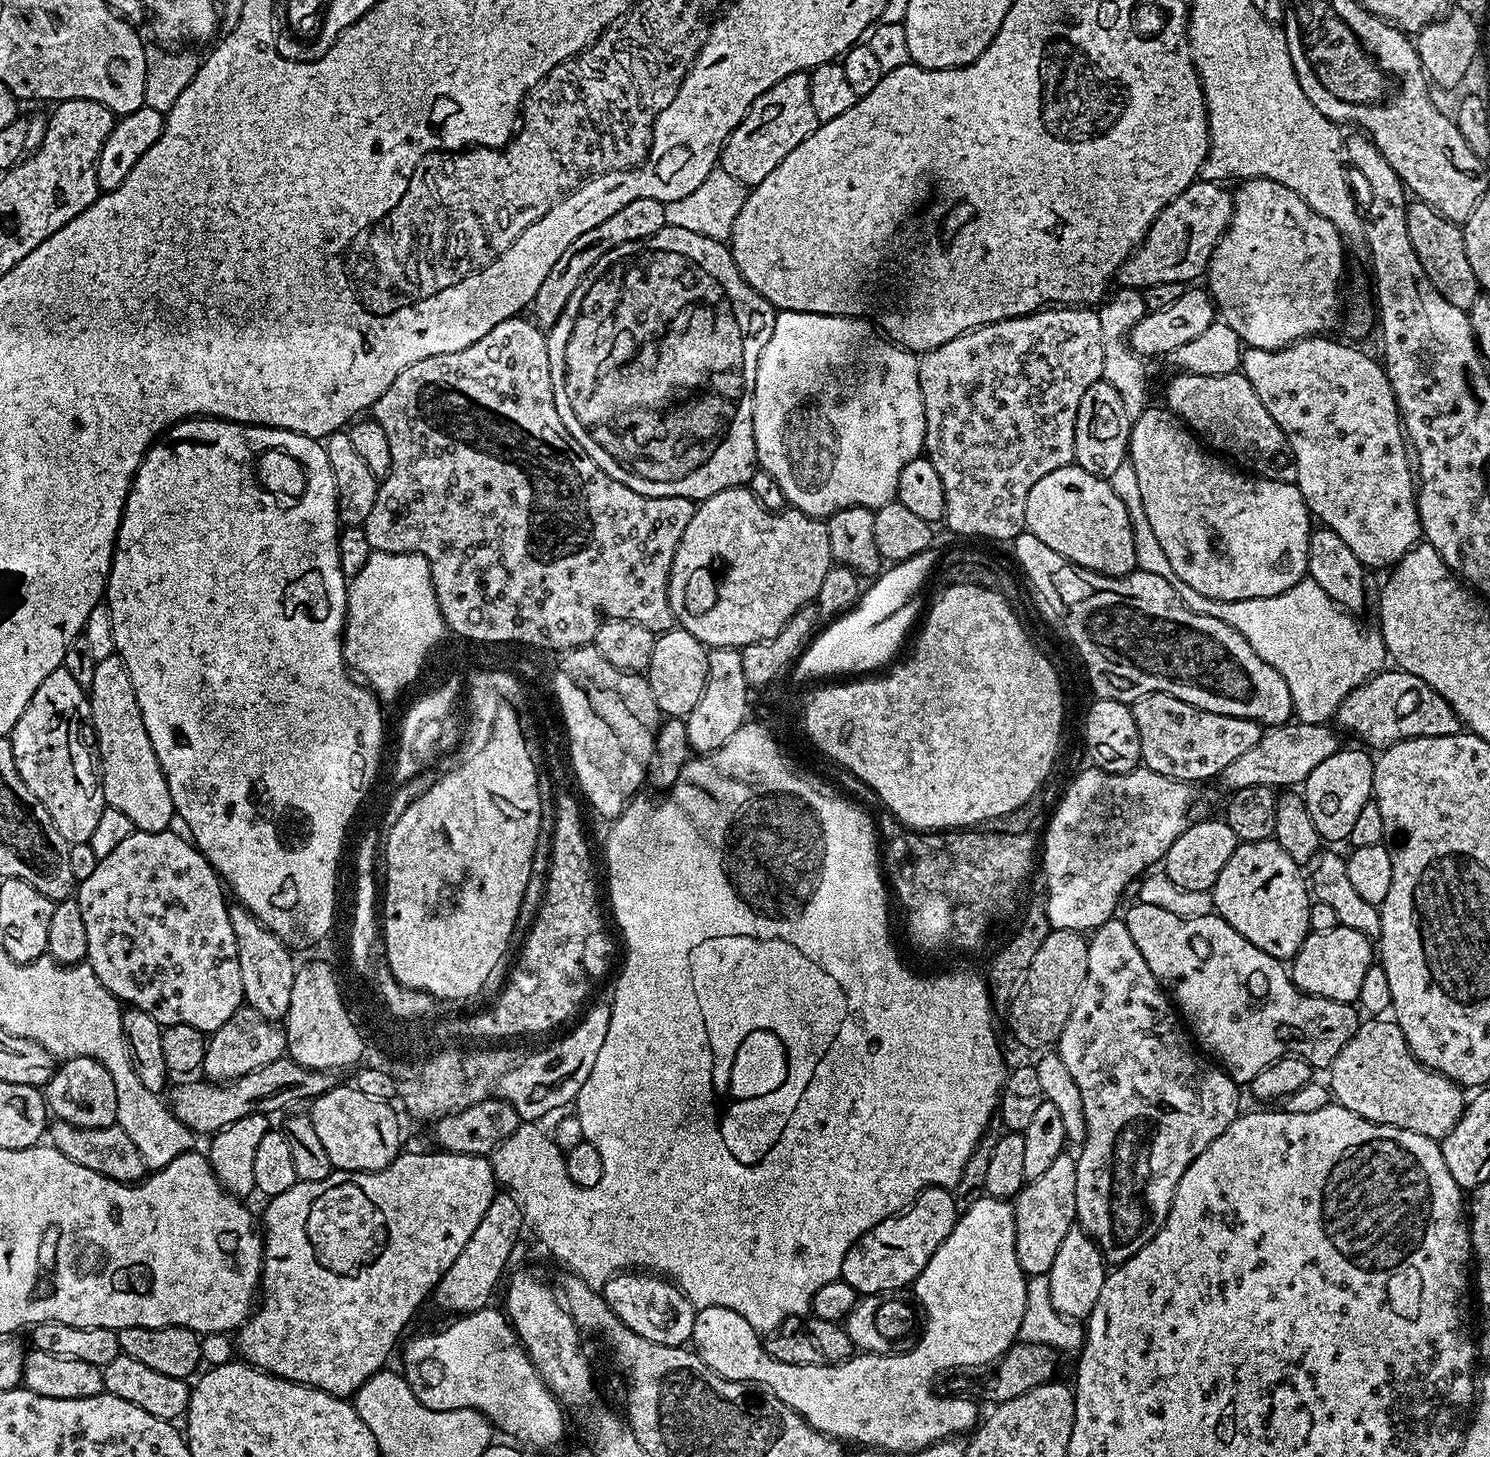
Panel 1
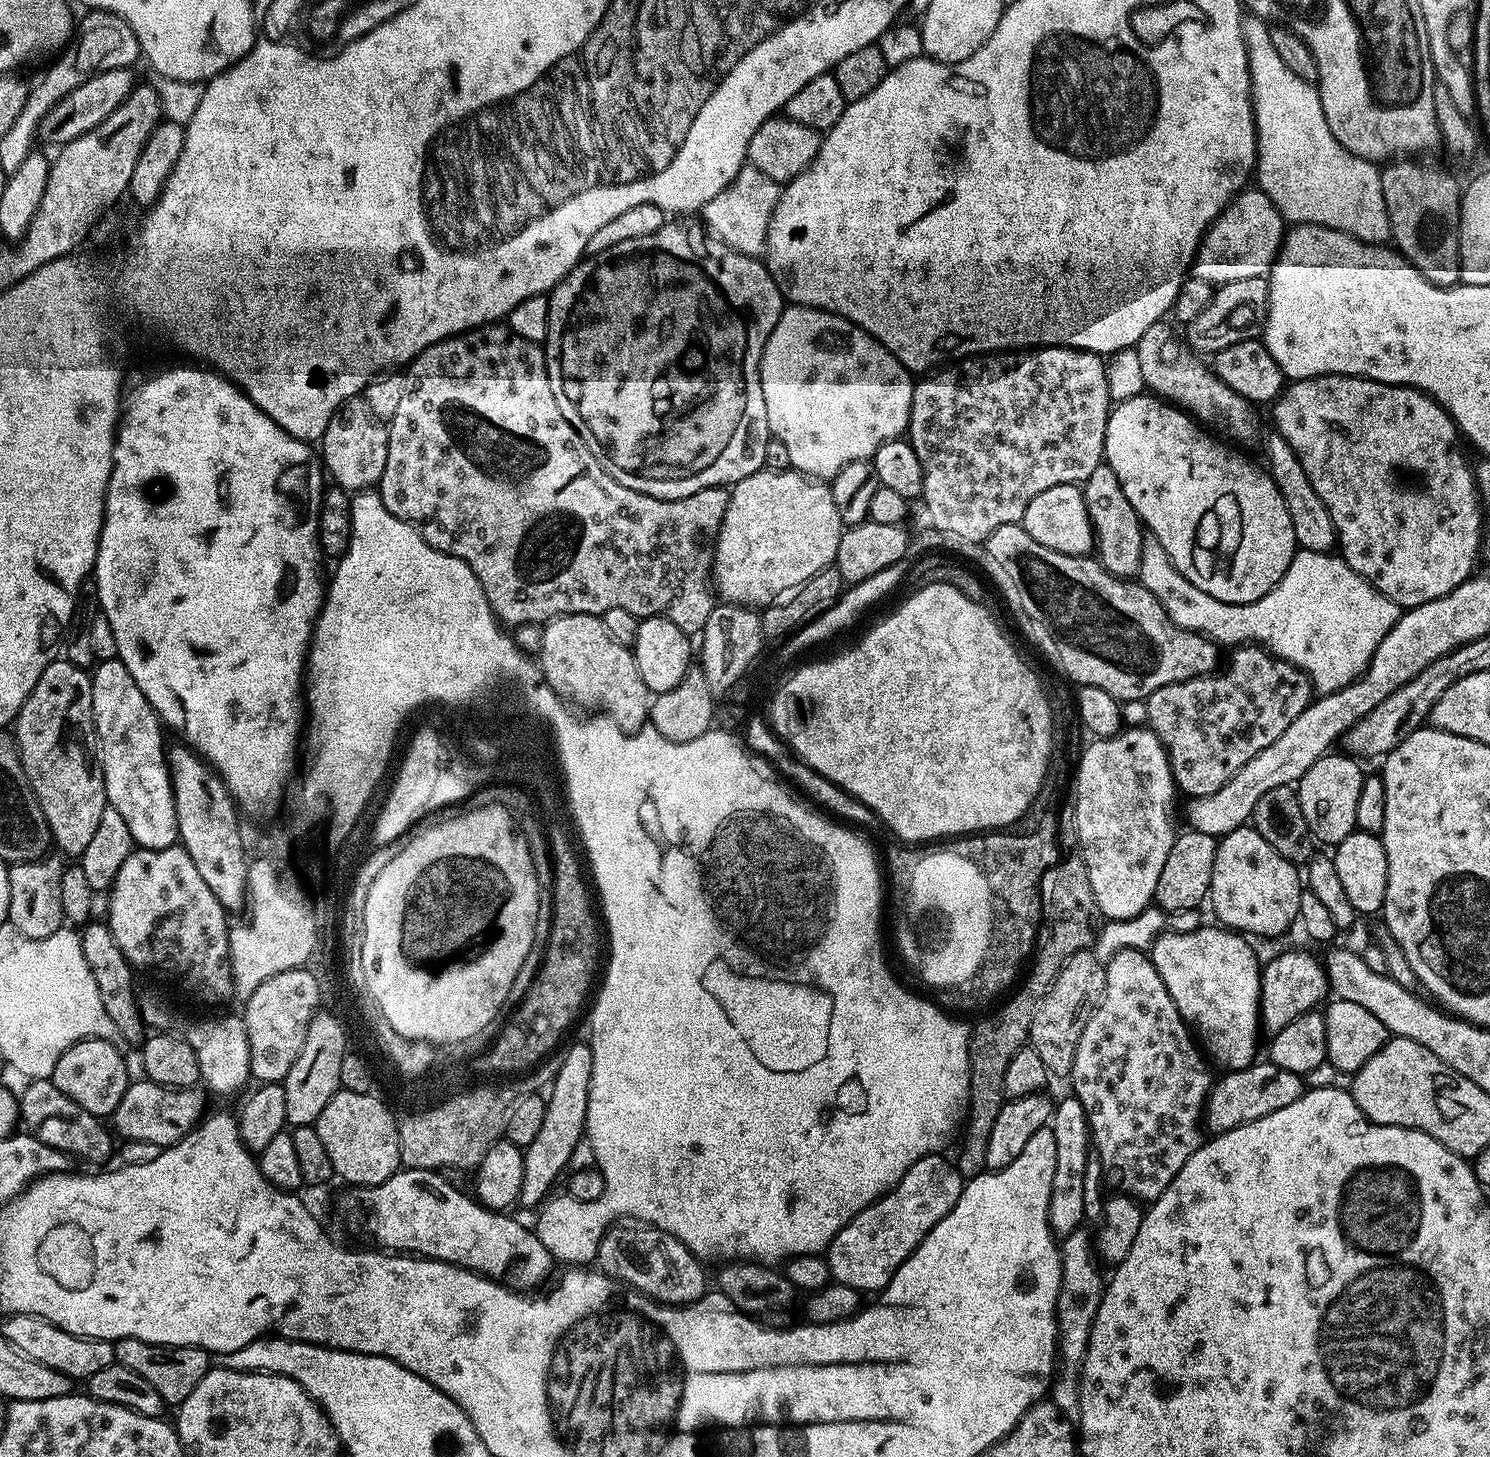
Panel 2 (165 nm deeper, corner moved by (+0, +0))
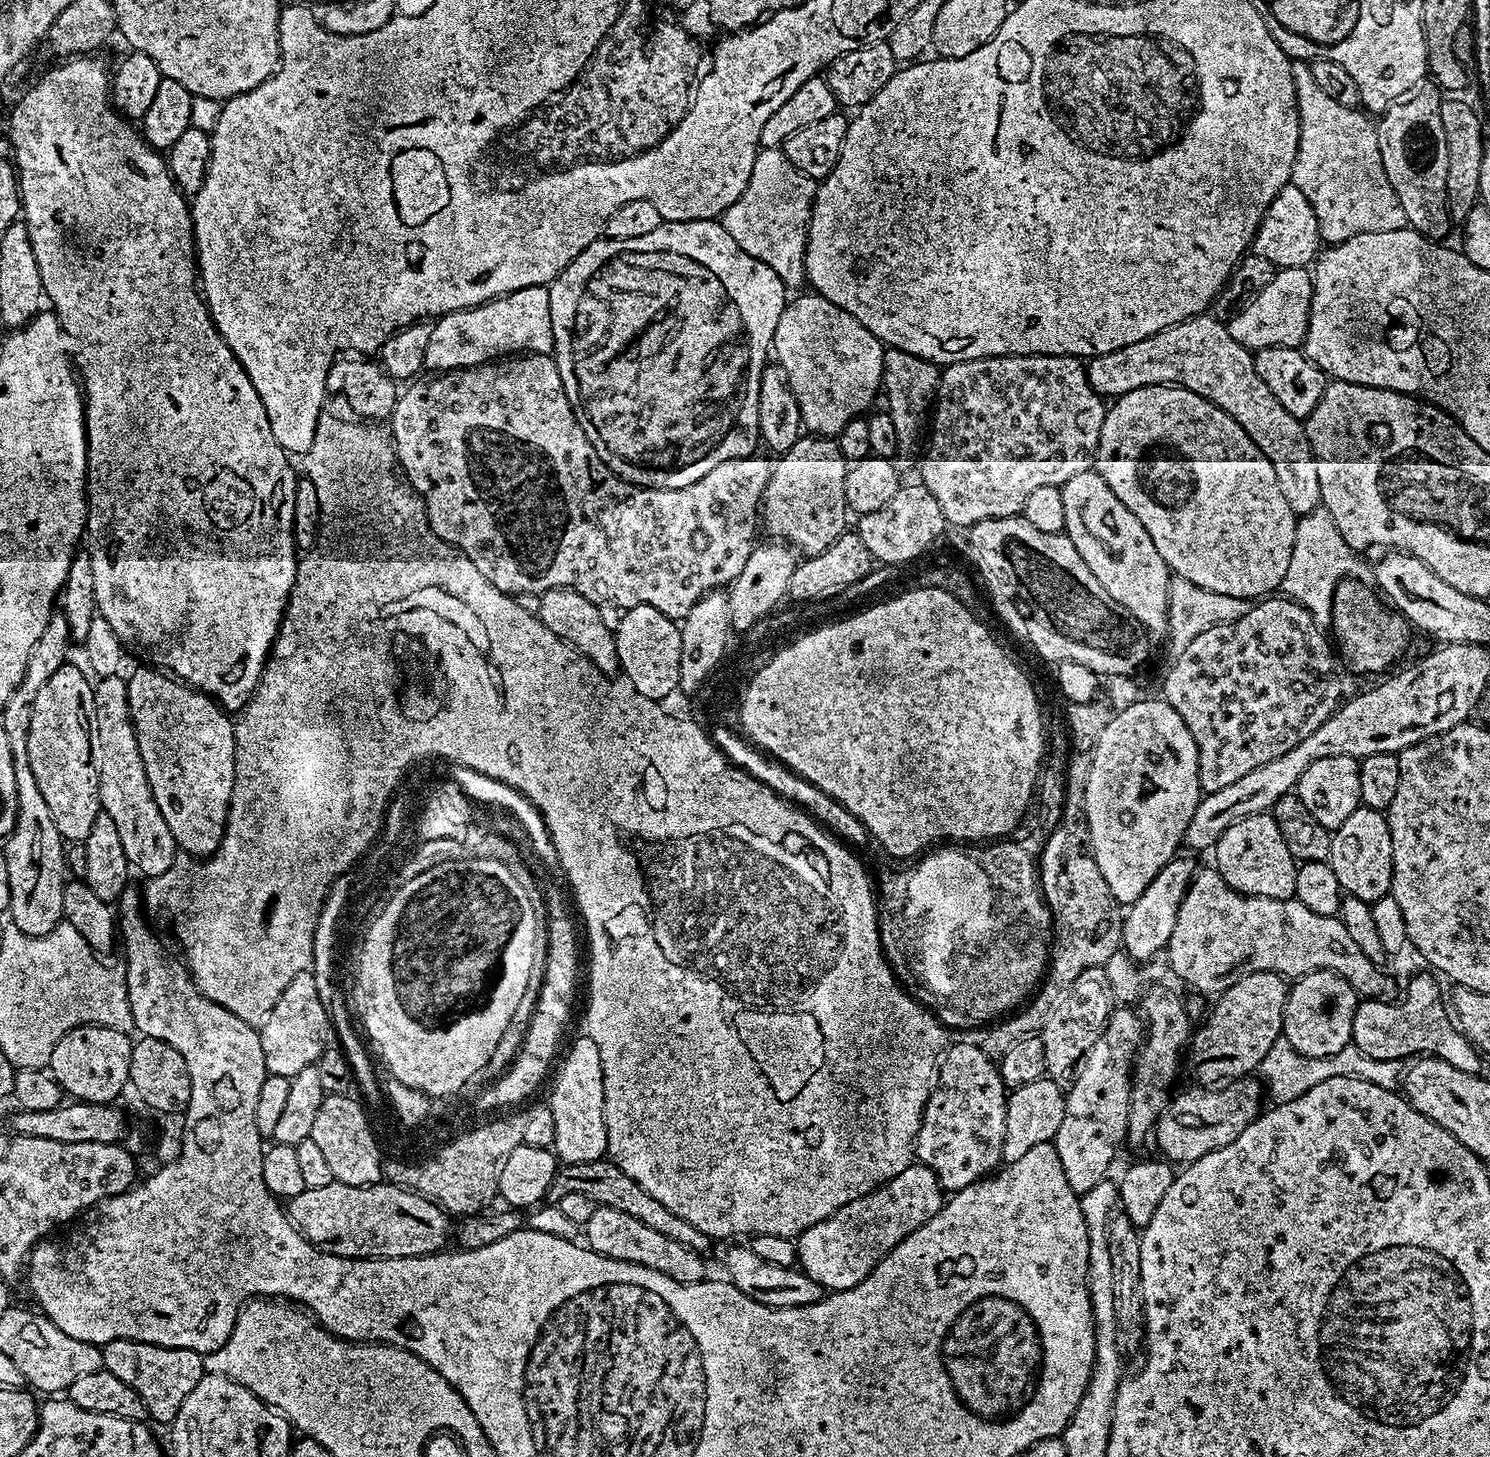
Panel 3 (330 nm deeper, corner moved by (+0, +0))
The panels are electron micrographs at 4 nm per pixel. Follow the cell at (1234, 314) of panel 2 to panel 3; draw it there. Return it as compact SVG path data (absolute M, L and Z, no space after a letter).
M1281 268L1276 271L1274 278L1257 296L1249 300L1245 308L1239 309L1234 319L1227 321L1228 333L1234 342L1249 350L1282 346L1283 348L1300 348L1308 333L1308 318L1312 305L1312 273L1308 268Z

